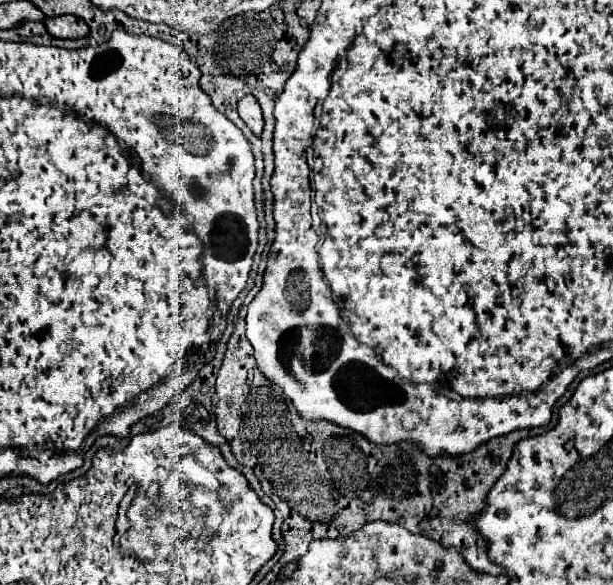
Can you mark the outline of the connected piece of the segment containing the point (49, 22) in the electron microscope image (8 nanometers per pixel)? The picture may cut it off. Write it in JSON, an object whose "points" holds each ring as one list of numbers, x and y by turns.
{"points":[[54,16,54,18,46,18,46,28,52,36,58,38,80,38,80,36,88,36,88,24,84,24,84,20,80,20,78,16]]}

